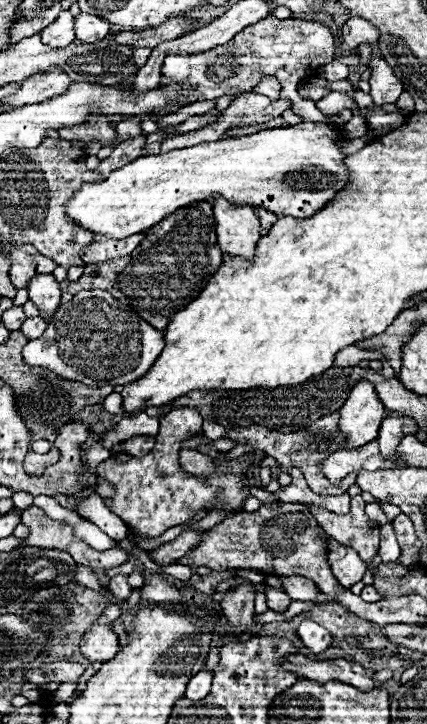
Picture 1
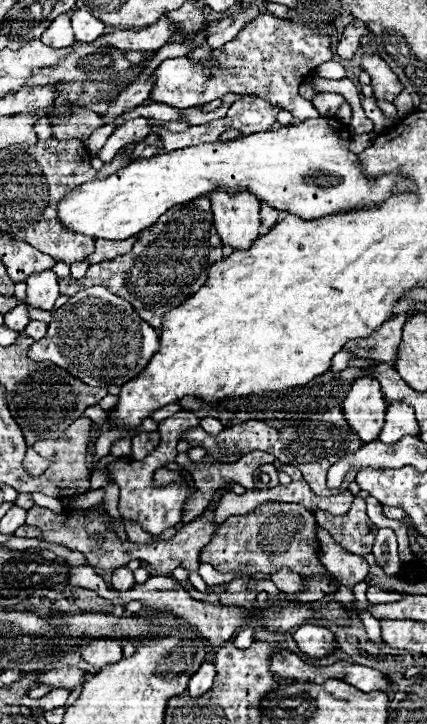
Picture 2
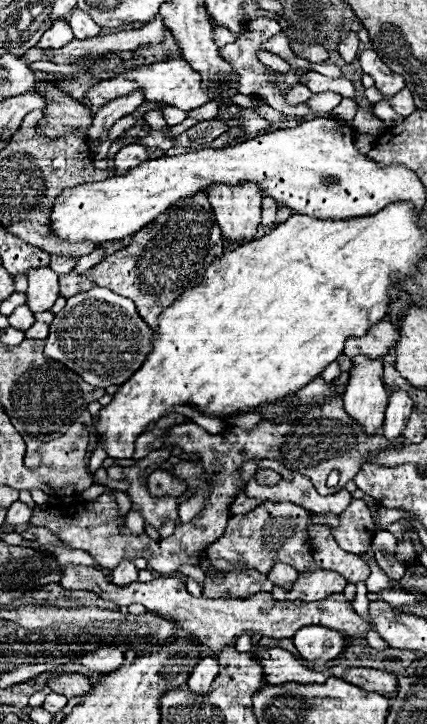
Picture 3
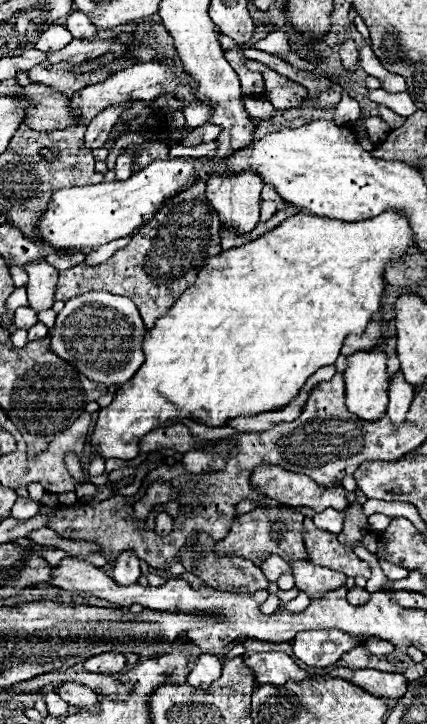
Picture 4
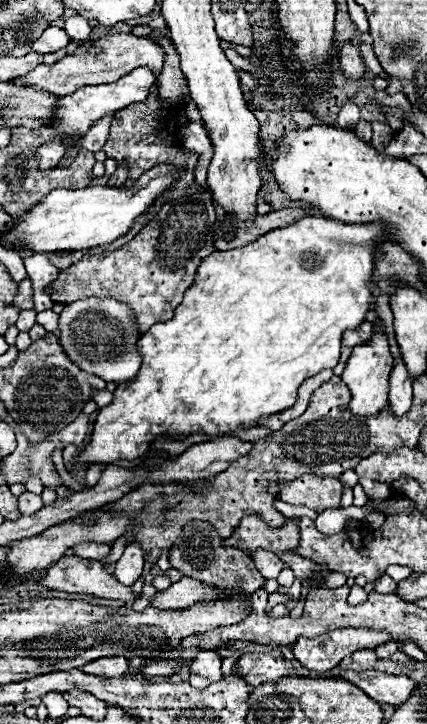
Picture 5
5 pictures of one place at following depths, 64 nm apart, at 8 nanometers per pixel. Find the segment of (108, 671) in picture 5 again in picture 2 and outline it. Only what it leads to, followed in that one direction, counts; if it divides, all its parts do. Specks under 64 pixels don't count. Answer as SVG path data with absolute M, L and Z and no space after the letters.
M100 638L82 648L82 660L102 670L106 664L116 664L122 658L122 646L116 640Z

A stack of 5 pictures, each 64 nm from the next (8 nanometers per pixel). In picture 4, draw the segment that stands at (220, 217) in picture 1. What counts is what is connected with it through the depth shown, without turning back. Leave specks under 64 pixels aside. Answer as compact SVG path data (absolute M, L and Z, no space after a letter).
M230 172L230 176L210 176L206 198L216 208L220 220L238 232L250 232L260 220L262 180L254 172Z

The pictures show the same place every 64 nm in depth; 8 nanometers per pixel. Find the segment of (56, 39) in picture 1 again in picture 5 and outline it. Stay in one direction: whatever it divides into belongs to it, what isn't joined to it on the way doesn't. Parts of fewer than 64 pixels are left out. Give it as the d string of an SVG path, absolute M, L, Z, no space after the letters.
M50 26L42 32L40 38L36 38L32 42L32 52L42 52L42 54L52 54L52 52L58 52L62 48L66 48L66 44L70 44L70 38L68 34L62 30L62 28L56 28L56 26Z

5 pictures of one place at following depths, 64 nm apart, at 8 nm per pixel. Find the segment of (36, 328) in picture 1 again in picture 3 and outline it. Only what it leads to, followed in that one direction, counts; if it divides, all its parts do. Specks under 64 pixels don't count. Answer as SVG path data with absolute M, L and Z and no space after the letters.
M34 322L26 330L26 338L30 338L30 340L44 340L46 336L48 336L48 324L44 324L44 322Z

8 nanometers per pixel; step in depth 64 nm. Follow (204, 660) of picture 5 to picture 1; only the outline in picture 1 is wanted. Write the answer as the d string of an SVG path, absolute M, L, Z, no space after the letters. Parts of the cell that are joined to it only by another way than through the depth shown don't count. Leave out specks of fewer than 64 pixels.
M204 666L202 672L198 672L198 676L190 678L190 682L186 686L186 698L190 698L190 700L202 700L210 692L212 678L214 678L214 672L210 672Z

